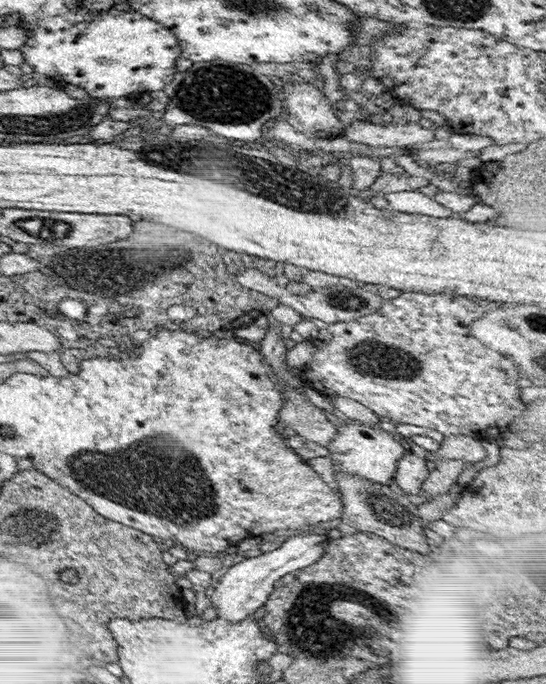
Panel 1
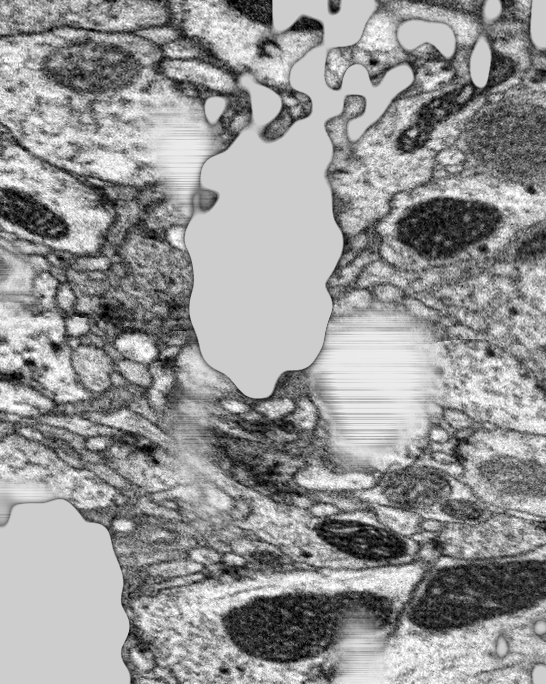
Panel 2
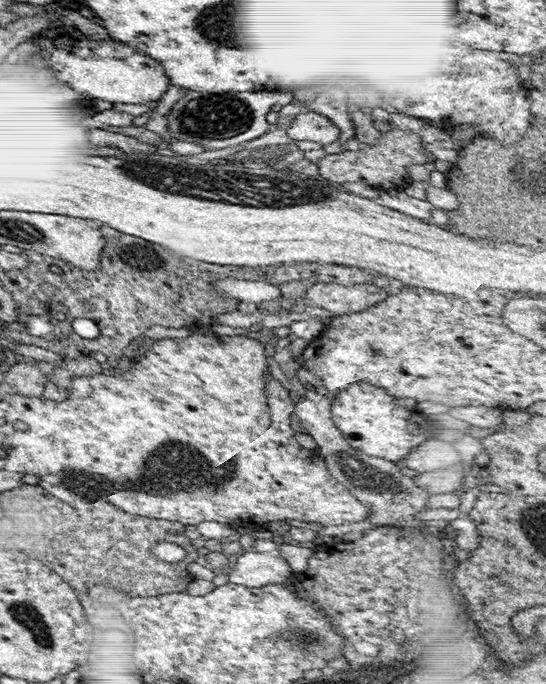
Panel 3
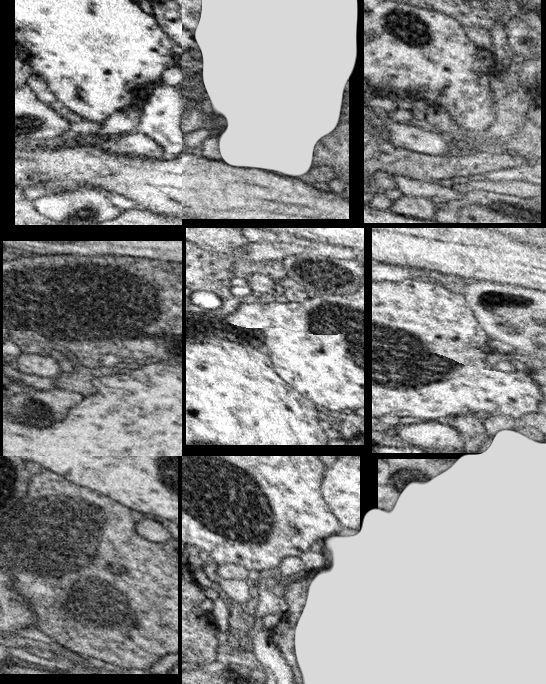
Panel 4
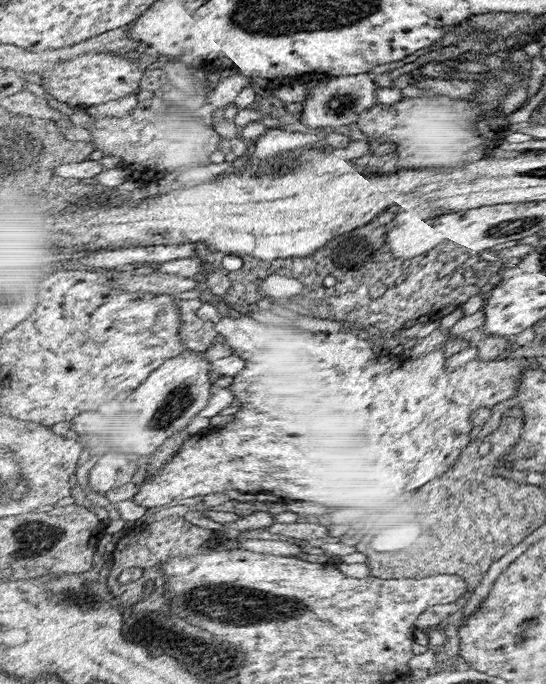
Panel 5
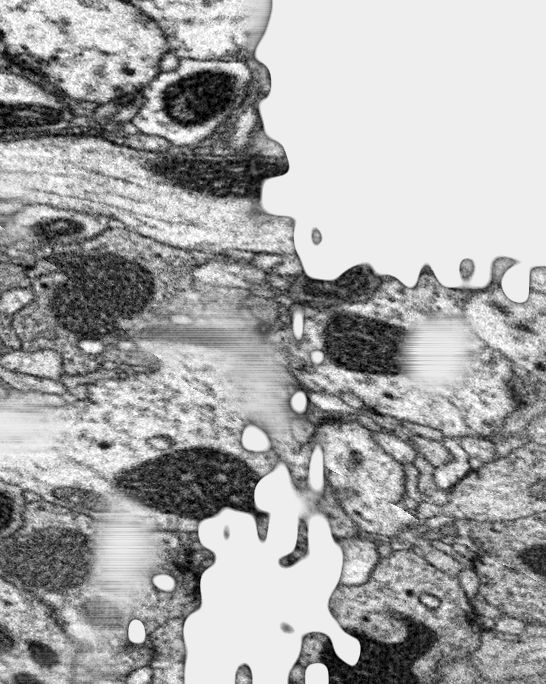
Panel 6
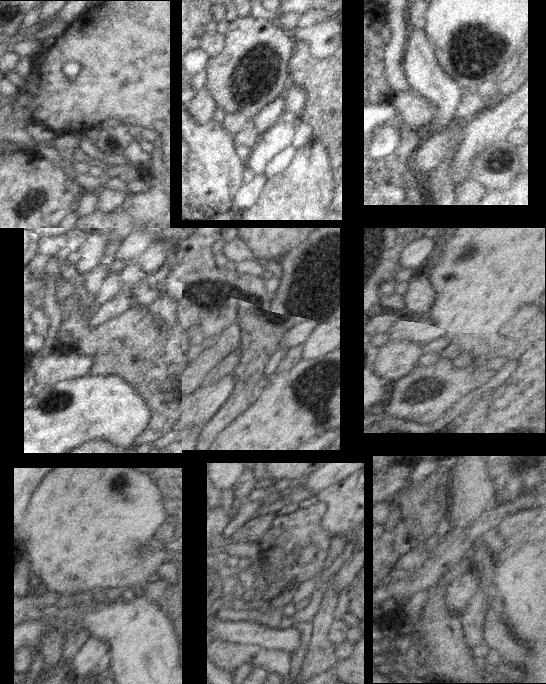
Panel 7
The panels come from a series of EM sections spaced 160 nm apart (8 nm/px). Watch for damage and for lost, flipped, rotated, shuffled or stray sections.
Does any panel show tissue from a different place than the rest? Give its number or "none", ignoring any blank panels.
7

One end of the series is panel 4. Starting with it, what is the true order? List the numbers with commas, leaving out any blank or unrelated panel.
4, 6, 1, 3, 5, 2

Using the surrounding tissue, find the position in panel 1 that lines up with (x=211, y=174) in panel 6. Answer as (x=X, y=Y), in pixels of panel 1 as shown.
(x=242, y=169)

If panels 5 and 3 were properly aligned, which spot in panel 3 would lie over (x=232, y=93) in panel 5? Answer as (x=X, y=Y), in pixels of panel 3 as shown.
(x=287, y=122)

